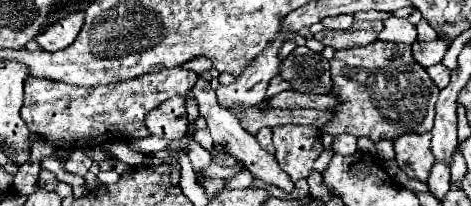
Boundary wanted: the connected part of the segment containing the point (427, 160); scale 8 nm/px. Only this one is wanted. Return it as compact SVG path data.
M403 135L395 139L395 161L407 177L427 181L435 157L431 153L431 135Z

